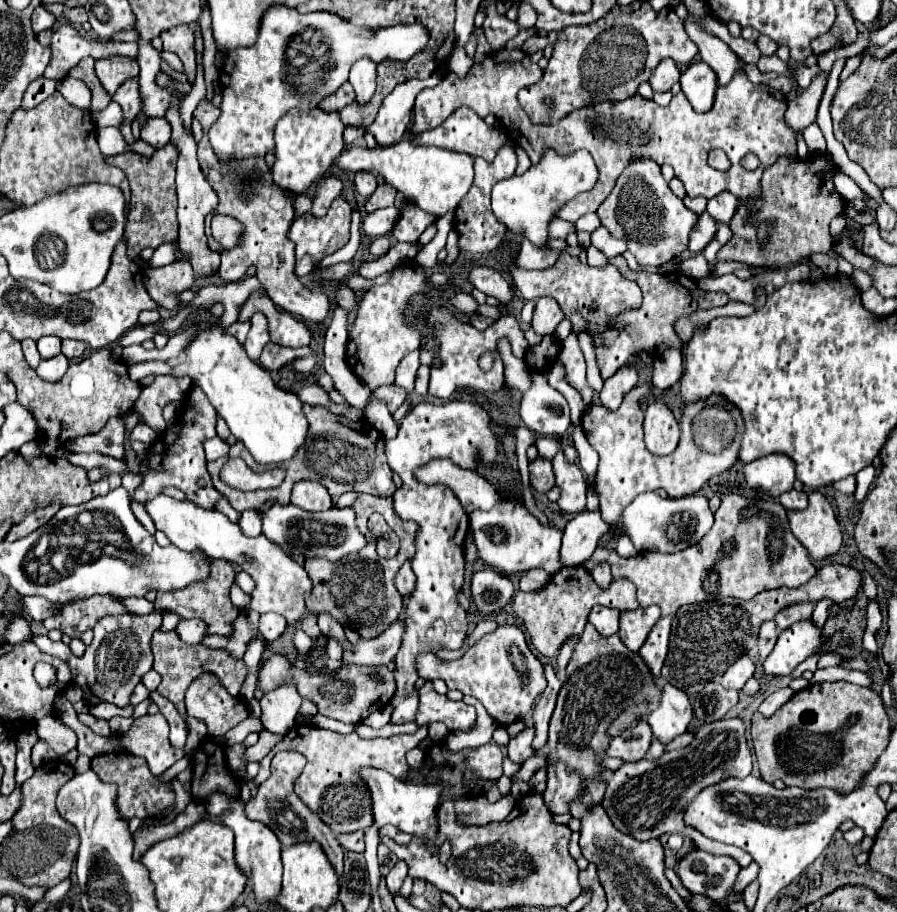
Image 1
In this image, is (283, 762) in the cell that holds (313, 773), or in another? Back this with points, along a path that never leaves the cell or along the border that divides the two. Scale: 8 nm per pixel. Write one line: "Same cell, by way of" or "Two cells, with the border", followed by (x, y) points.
Two cells, with the border (281, 752), (301, 753), (306, 758), (306, 766), (302, 774), (294, 781), (294, 793), (300, 797), (310, 811), (321, 817), (322, 821), (337, 836)

